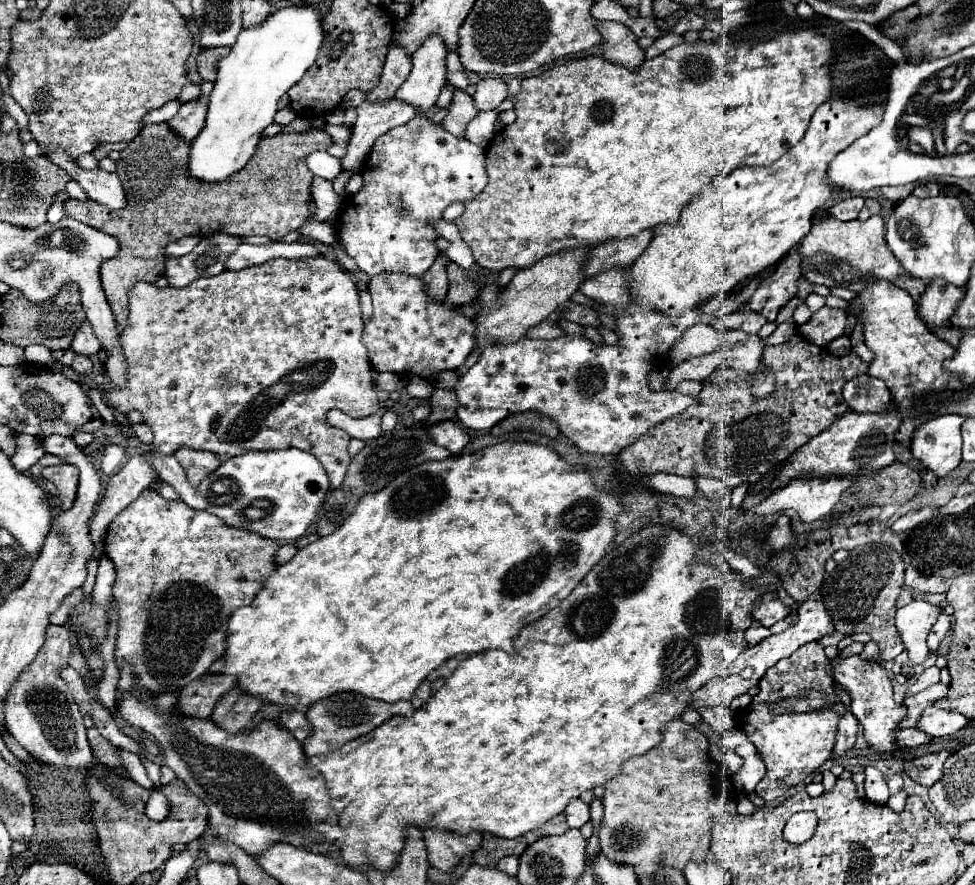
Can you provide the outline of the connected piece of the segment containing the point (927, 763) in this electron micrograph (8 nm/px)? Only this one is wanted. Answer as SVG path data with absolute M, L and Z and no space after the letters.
M942 750L936 754L926 754L922 758L914 758L908 760L906 766L906 774L912 778L912 782L920 784L920 786L932 786L934 782L938 782L942 778L942 766L946 762L946 758L950 756L950 752Z

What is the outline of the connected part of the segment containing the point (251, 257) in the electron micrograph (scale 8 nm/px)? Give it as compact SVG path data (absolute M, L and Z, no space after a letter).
M274 242L274 244L240 244L228 258L226 258L226 268L228 270L242 270L246 266L256 266L262 262L268 262L272 258L306 258L306 256L316 256L318 248L310 242Z

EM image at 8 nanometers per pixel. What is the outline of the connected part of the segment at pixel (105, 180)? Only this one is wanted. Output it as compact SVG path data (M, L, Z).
M58 150L52 152L48 158L52 158L54 164L70 172L70 176L84 188L84 192L90 196L90 200L108 206L110 210L120 210L126 206L126 194L120 184L120 178L116 174L110 174L102 168L96 170L82 170L76 162L70 162L66 152Z

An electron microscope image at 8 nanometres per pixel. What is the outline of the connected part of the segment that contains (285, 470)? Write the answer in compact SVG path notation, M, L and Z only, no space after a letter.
M298 448L246 452L242 456L228 458L218 466L218 470L214 470L206 480L202 480L202 484L198 488L190 486L190 482L186 480L186 474L174 454L168 454L168 456L156 454L150 458L150 462L152 462L152 468L158 472L158 476L164 482L168 482L170 486L174 486L178 490L178 494L182 496L182 500L190 508L206 510L206 512L218 516L226 526L244 528L244 530L256 532L258 536L270 538L270 540L296 540L296 538L300 538L306 532L306 528L316 520L316 512L328 494L328 476L326 476L322 464L318 464L318 460L314 456L310 456L308 452L302 452Z

